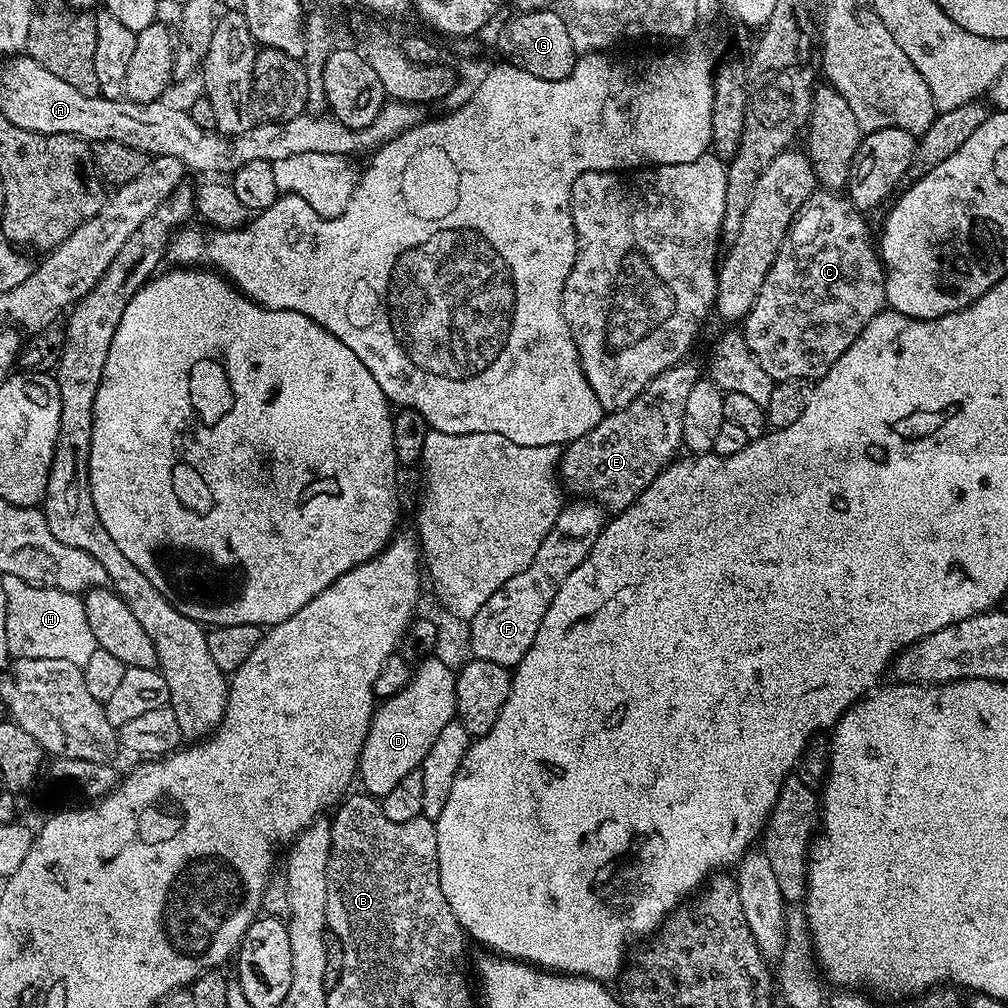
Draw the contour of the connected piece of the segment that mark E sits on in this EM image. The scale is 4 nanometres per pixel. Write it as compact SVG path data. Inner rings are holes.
M681 362L674 365L670 370L658 374L658 378L651 380L630 402L630 406L620 408L617 412L604 415L590 430L590 434L582 434L573 444L563 449L560 466L558 469L559 479L563 487L573 492L573 497L587 498L589 501L600 505L605 513L615 514L626 510L641 494L658 478L662 469L667 468L673 460L677 459L683 445L683 418L685 417L686 398L694 384L702 379L702 368L696 364Z

